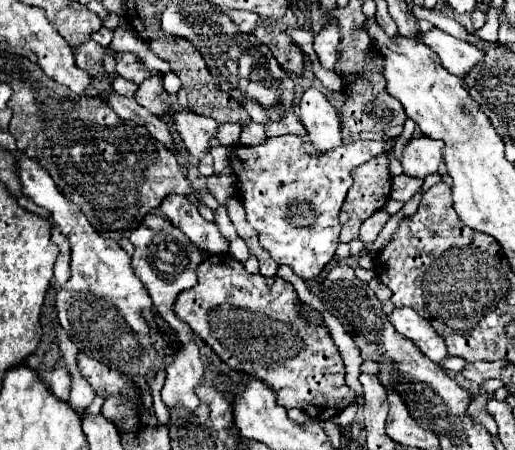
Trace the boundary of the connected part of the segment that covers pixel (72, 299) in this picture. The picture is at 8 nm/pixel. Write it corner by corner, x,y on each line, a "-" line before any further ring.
22,154
22,158
18,160
18,166
20,166
18,174
20,174
20,180
22,180
24,196
28,196
38,206
44,206
46,210
50,210
56,224
62,228
62,234
70,240
72,276
64,286
60,286
60,290
56,294
56,310
58,310
60,326
68,332
70,340
78,346
80,352
100,360
102,364
106,364
110,368
116,368
118,372
122,372
126,376
136,376
136,378
154,376
156,374
154,372
156,362
164,366
166,360
170,360
170,354
168,354
168,358
160,358
160,356
156,356
156,350
152,348
152,342
148,338
148,324
142,318
142,310
152,308
152,298
148,296
148,290
140,282
140,278
136,278
136,274
132,270
132,264
130,264
130,256
118,246
116,240
108,240
108,238
100,236
90,226
86,216
76,208
76,204
72,204
68,198
62,196
62,192
56,188
54,180
48,176
48,172
44,172
44,168
40,168
40,164
36,164
36,160

